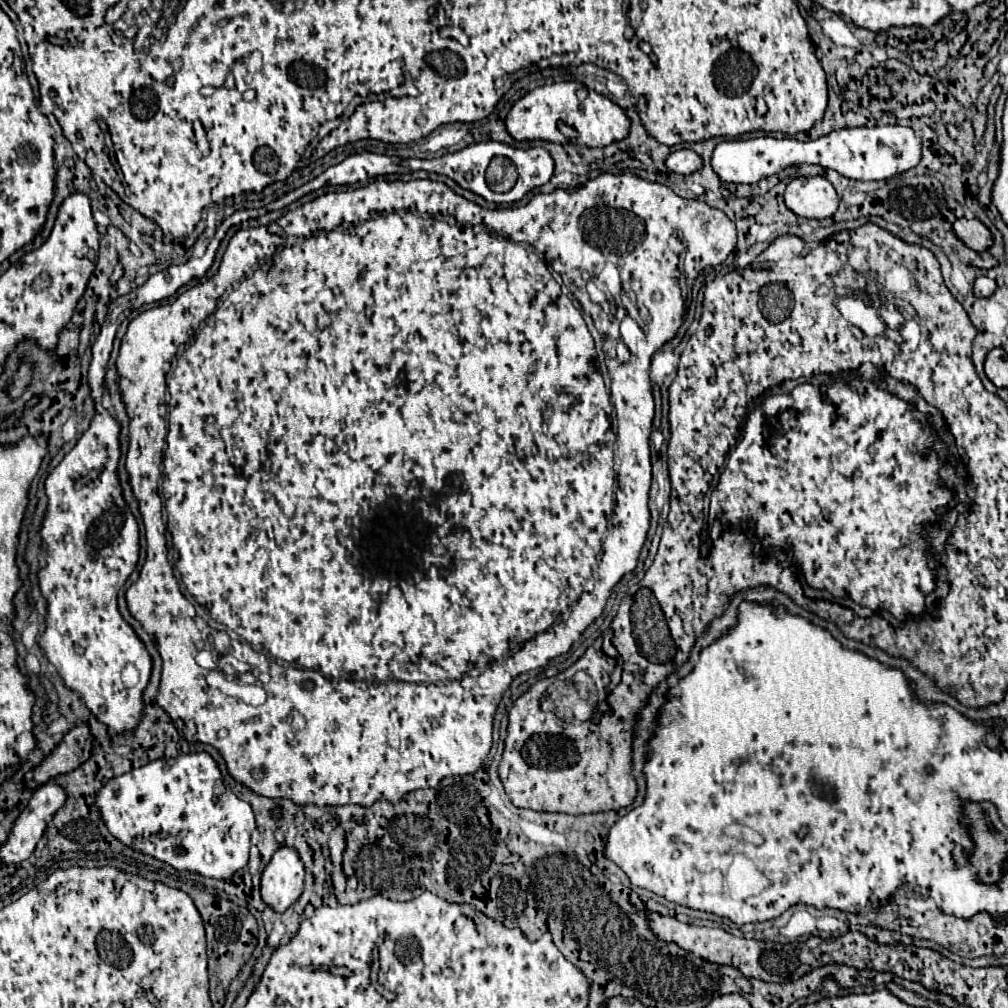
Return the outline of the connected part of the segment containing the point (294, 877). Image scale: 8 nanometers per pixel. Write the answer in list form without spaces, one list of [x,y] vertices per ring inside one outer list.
[[[280,846],[262,872],[262,900],[276,912],[284,912],[302,894],[304,864],[290,846]]]

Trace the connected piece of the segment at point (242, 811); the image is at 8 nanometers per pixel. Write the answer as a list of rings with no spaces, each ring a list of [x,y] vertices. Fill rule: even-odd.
[[[208,752],[184,754],[168,760],[154,760],[146,766],[112,778],[96,798],[102,812],[102,820],[108,830],[126,846],[136,848],[148,856],[154,856],[176,870],[198,872],[208,878],[232,878],[238,870],[248,864],[250,836],[256,828],[252,806],[240,800],[230,788],[222,796],[214,794],[214,786],[222,780],[218,764]]]

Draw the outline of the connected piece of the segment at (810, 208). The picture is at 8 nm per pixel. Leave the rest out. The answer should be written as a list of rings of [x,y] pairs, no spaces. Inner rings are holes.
[[[824,176],[794,178],[783,199],[796,216],[804,218],[830,218],[840,204],[834,186]]]

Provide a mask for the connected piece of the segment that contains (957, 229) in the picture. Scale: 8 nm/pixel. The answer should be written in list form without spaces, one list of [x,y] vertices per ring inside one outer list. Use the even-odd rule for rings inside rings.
[[[958,218],[954,222],[954,234],[976,252],[982,252],[992,246],[992,234],[990,230],[976,218]]]

